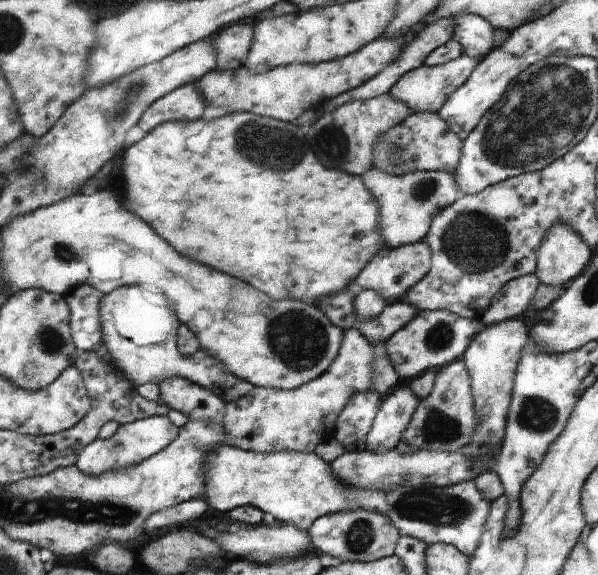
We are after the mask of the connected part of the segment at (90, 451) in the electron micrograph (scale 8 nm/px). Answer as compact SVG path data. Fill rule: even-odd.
M167 415L140 418L135 422L119 425L111 438L97 438L83 448L75 465L83 474L96 477L107 471L128 469L138 465L142 460L149 459L150 456L157 455L178 438L180 430L181 428L175 426Z

